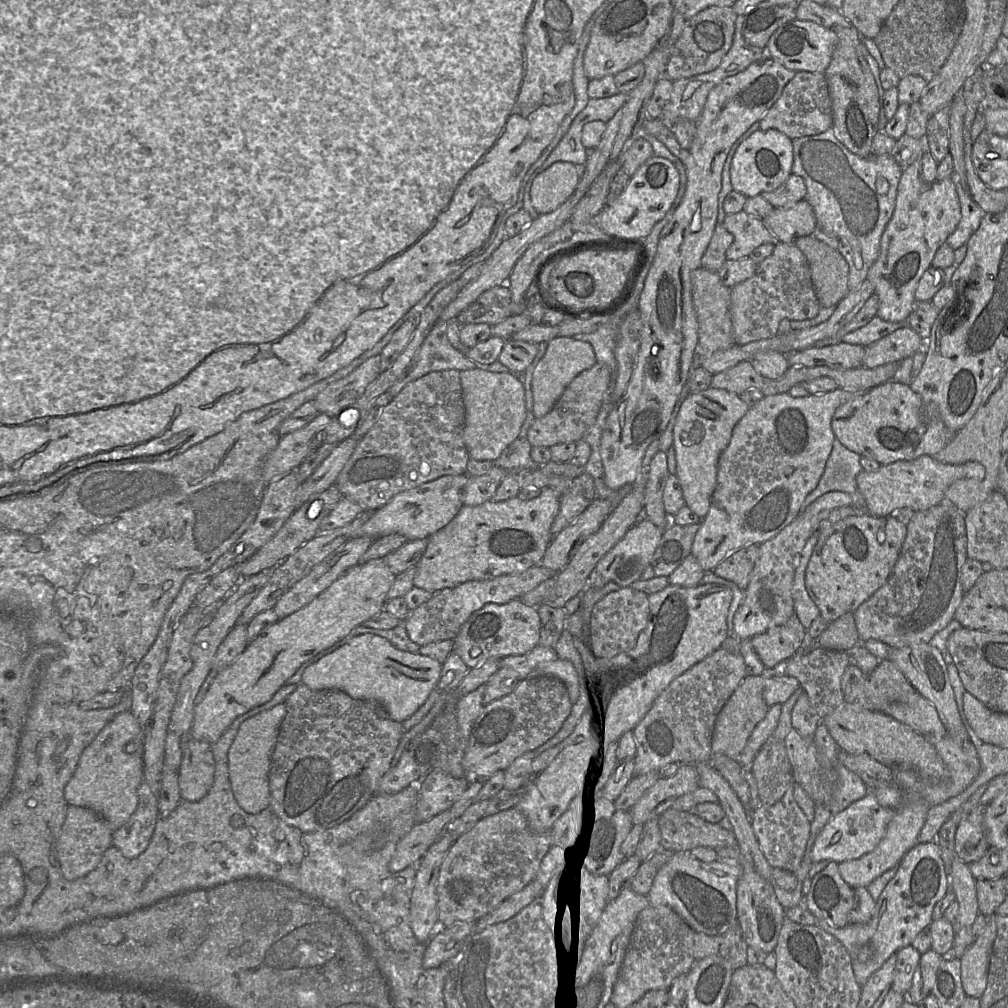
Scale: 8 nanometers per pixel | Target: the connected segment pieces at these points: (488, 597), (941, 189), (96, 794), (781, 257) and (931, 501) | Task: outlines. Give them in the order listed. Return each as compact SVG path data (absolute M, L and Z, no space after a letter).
M536 565L529 569L485 580L471 580L433 593L432 597L411 610L403 624L410 639L419 646L439 640L454 640L461 626L477 610L488 603L504 604L520 598L543 581L554 577L555 571Z
M922 153L903 170L896 205L880 241L880 253L867 274L879 299L877 316L889 322L902 322L915 302L917 284L938 248L954 232L961 219L961 207L952 178L926 182L922 175Z
M131 710L117 714L82 752L77 768L64 789L68 805L84 807L97 813L112 831L123 826L138 803L138 789L143 782L143 727Z
M779 241L773 253L758 264L755 274L730 288L729 314L735 345L745 345L778 335L781 320L814 318L820 303L813 286L806 256L794 243Z
M923 455L912 460L900 460L881 465L874 472L861 471L856 478L857 488L866 502L866 512L881 517L899 512L913 510L922 512L945 501L945 492L957 480L973 478L982 480L985 468L979 462L968 461L963 464L947 464L933 456Z

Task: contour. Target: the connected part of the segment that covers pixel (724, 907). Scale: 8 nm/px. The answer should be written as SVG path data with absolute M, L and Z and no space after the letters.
M689 851L675 852L659 870L649 891L652 905L667 905L696 932L724 935L738 923L737 883L742 873L736 861L703 862Z

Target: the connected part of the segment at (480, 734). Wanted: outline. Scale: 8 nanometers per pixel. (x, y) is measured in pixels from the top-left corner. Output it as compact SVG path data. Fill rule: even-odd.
M551 676L524 679L506 696L483 706L467 740L462 767L468 784L479 784L503 772L520 756L538 748L553 737L572 708L563 682Z

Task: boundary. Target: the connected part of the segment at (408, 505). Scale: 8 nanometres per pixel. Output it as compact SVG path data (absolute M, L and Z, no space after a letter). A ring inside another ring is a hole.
M445 475L427 481L392 497L385 505L356 517L341 527L345 538L370 538L376 540L389 534L400 534L408 540L428 539L433 533L447 525L463 506L462 492L469 477Z

